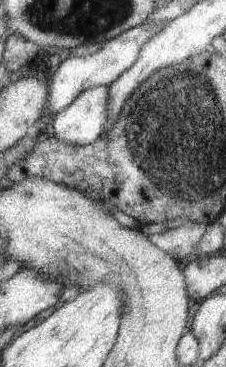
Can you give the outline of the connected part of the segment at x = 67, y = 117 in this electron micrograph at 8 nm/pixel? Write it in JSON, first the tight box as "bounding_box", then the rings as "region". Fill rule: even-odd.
{"bounding_box":[53,86,110,146],"region":[[[95,86],[80,93],[53,120],[53,136],[73,146],[95,143],[106,131],[110,86]]]}

